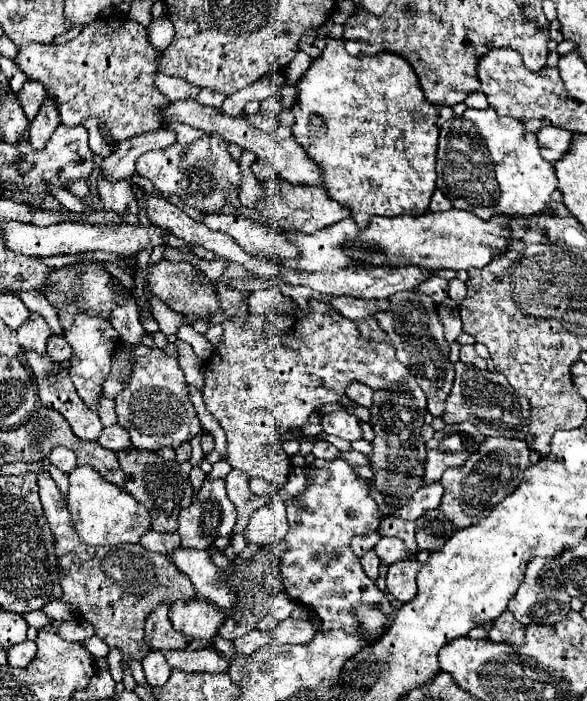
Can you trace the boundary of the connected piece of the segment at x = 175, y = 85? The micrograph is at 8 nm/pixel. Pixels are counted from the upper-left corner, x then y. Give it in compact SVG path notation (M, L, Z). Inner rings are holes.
M159 74L157 76L157 88L163 96L167 96L171 102L173 100L187 100L187 98L195 98L201 88L195 84L189 84L187 80L179 78L179 76L167 76L167 74Z

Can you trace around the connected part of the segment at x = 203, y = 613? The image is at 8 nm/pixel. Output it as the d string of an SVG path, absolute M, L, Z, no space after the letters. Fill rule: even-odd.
M199 596L193 600L173 602L169 618L177 632L183 632L191 640L207 642L217 634L219 626L225 622L225 612L221 612L217 606L209 604L205 598Z

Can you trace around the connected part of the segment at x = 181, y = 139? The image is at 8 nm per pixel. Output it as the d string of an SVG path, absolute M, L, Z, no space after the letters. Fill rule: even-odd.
M167 124L169 128L173 128L175 132L177 132L177 142L179 144L191 144L191 142L195 142L195 140L199 140L199 138L203 138L207 132L203 132L203 130L195 130L195 128L191 128L191 126L181 126L181 124Z

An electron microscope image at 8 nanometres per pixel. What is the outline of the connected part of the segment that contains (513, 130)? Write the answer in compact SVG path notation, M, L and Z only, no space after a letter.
M491 106L485 110L467 108L461 116L453 116L439 130L439 152L437 152L437 188L453 202L455 208L473 212L483 220L489 216L533 216L545 210L545 202L557 190L555 168L541 158L535 134L527 132L521 120L511 116L499 116Z

